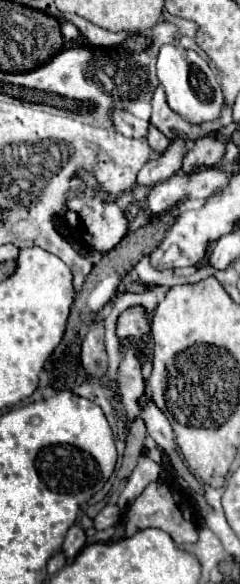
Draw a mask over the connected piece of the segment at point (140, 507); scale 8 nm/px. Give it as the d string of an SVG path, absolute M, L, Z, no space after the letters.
M149 483L145 487L145 491L135 499L135 503L129 507L127 515L125 515L125 535L131 537L137 531L145 529L145 527L157 527L163 529L165 533L171 535L171 539L181 545L181 543L193 543L197 541L197 527L193 523L193 515L191 509L187 507L187 503L183 503L183 499L179 495L175 495L165 483Z

